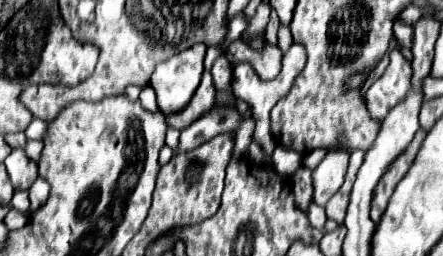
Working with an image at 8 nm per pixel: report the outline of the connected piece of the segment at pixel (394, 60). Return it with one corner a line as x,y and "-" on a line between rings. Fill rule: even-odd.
392,46
386,72
366,92
366,106
370,118
386,118
386,114
406,96
406,90
410,90
410,74
410,62
400,54
396,46

